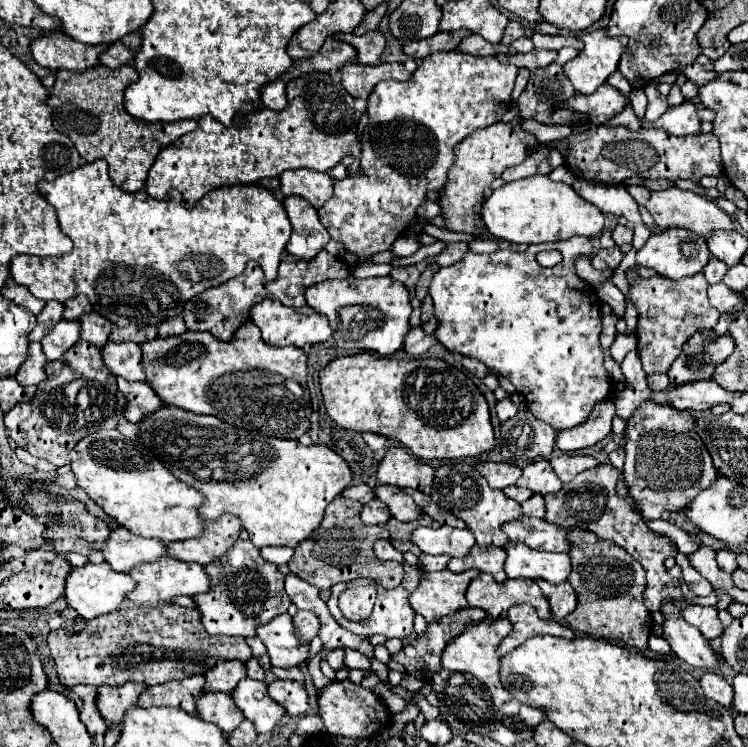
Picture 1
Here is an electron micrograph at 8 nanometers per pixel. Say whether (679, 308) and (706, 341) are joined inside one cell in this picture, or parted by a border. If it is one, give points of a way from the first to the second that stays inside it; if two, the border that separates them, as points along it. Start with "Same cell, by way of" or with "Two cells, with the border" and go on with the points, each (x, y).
Two cells, with the border (667, 373), (671, 364), (681, 353), (683, 344), (693, 334), (714, 329)

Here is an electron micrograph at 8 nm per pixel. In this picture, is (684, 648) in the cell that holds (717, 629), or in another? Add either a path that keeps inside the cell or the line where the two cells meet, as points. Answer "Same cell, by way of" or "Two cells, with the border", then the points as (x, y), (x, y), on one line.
Two cells, with the border (701, 604), (688, 603), (684, 605), (682, 611), (680, 611), (680, 617), (685, 622), (698, 628), (701, 634), (710, 641)

